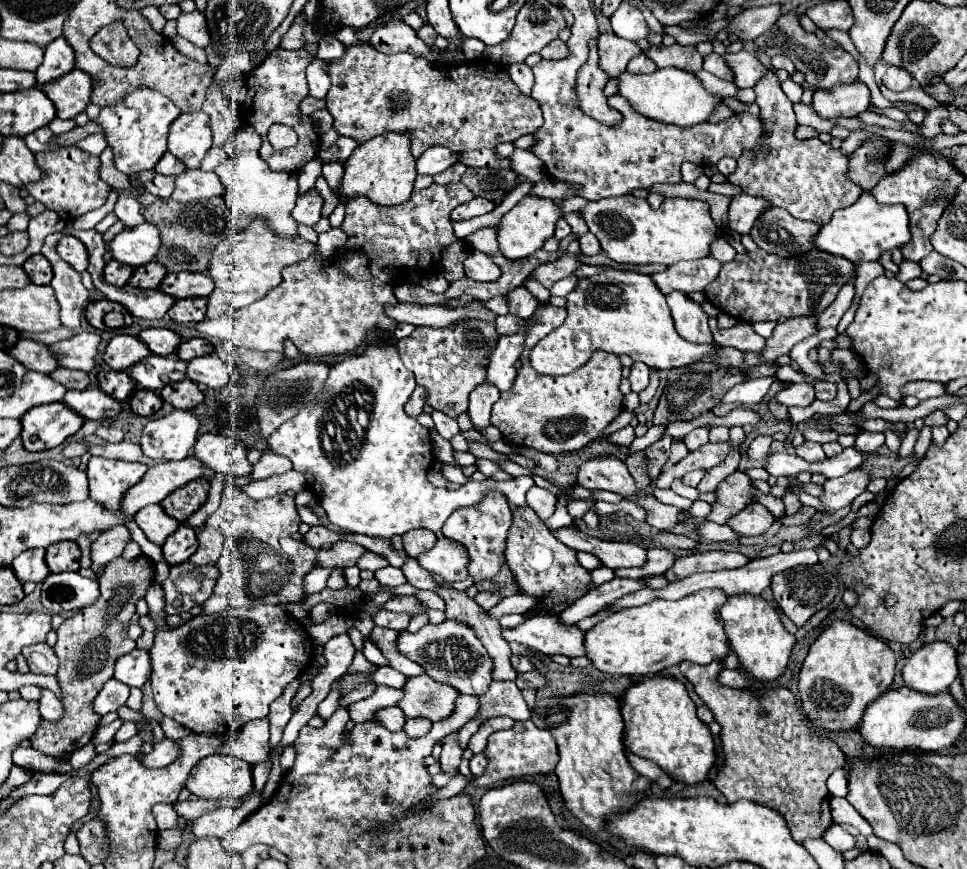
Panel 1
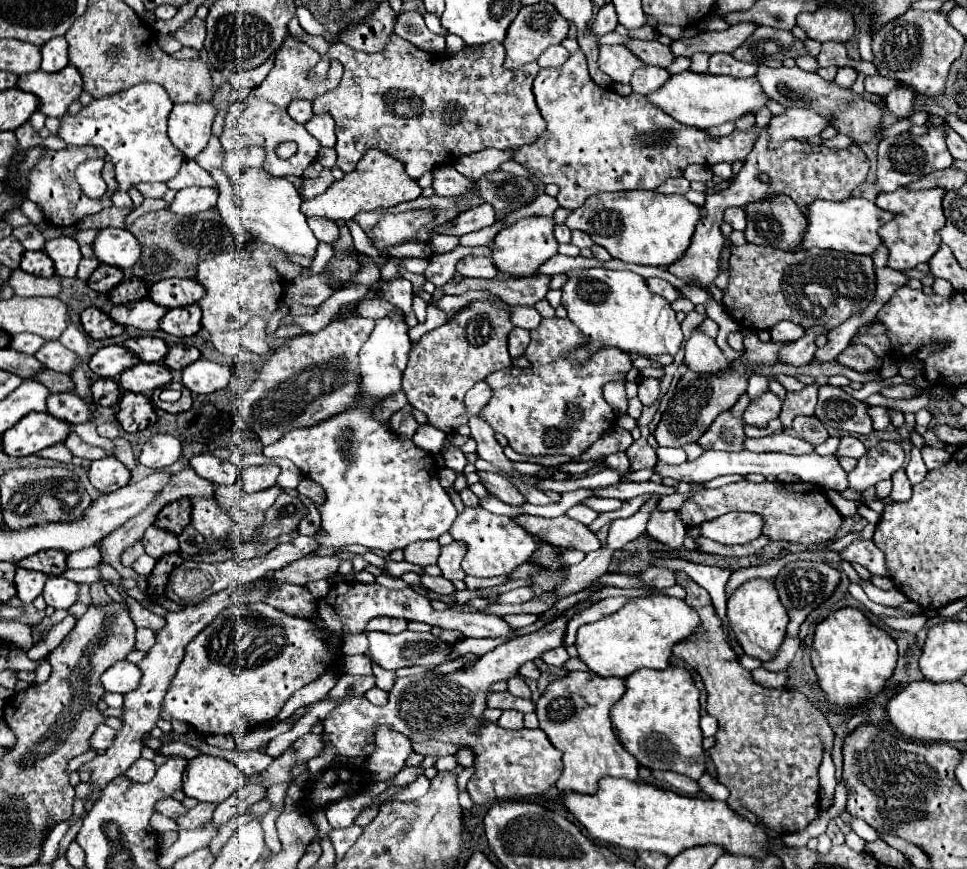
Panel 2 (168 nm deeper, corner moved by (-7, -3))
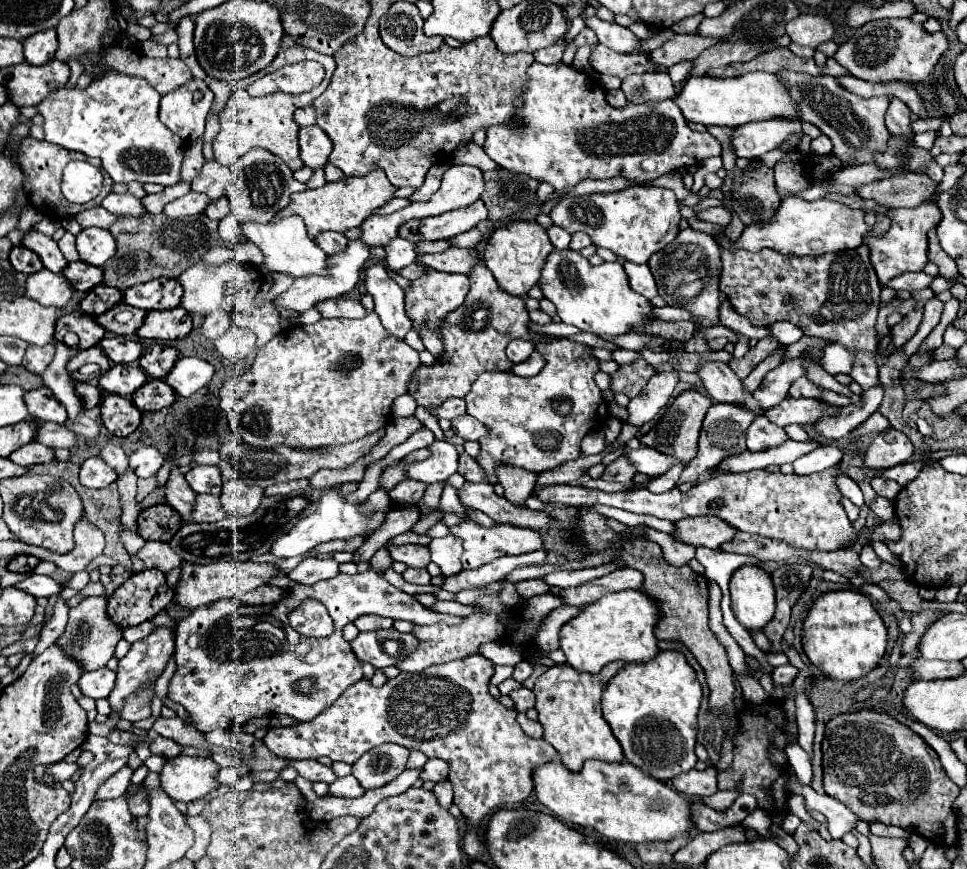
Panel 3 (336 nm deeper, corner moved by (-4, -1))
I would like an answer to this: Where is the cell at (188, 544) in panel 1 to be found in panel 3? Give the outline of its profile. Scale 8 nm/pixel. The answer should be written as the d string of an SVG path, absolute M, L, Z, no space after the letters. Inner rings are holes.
M146 569L132 573L132 577L108 597L108 615L112 623L126 629L152 619L164 611L170 601L172 589L166 585L166 575L158 569Z

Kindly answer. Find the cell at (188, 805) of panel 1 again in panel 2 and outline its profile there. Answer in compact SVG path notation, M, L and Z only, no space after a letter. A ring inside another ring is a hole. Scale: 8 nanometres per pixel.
M163 799L163 801L159 801L157 803L157 811L159 813L163 813L163 815L167 815L167 817L173 817L173 819L179 819L179 817L183 817L189 809L181 803L181 801L175 801L175 799Z

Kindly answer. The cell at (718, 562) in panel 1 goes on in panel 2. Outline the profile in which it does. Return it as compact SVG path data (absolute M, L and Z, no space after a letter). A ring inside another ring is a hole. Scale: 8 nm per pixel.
M651 567L647 571L637 573L639 579L643 583L651 583L657 589L665 589L665 587L673 587L677 585L677 573L671 569L663 569L663 567Z

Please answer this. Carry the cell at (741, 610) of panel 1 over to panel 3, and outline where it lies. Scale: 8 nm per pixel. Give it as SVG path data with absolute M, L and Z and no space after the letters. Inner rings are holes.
M742 565L730 577L732 611L736 619L754 631L762 631L774 617L774 583L758 565Z

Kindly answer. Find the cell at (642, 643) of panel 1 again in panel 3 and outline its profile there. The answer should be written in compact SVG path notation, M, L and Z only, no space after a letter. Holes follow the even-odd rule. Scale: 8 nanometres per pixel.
M620 591L602 595L596 603L584 605L580 615L564 623L560 629L560 649L566 655L566 663L576 671L598 673L610 661L646 663L658 653L654 625L660 617L654 599L642 591Z

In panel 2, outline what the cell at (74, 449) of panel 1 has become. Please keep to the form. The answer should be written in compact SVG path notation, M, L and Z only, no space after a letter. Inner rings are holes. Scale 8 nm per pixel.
M57 443L53 447L47 447L43 451L37 453L39 457L49 457L49 459L55 459L55 461L61 461L61 463L71 463L71 451L65 447L65 443Z

